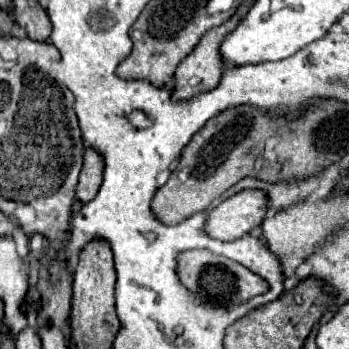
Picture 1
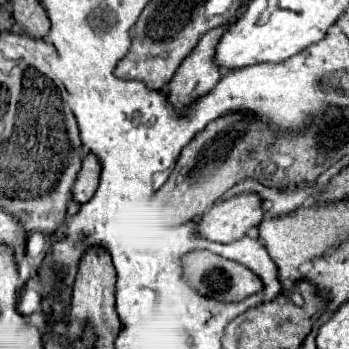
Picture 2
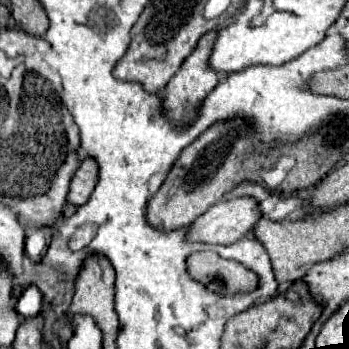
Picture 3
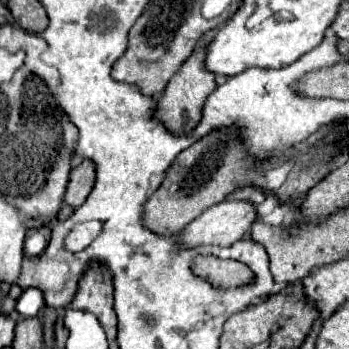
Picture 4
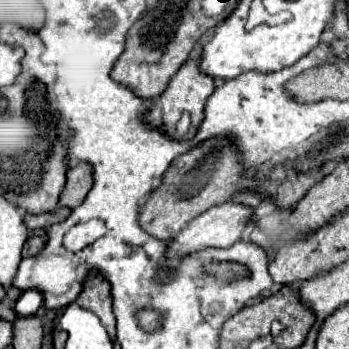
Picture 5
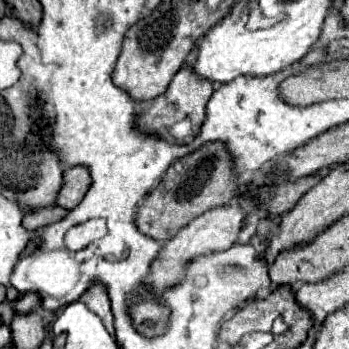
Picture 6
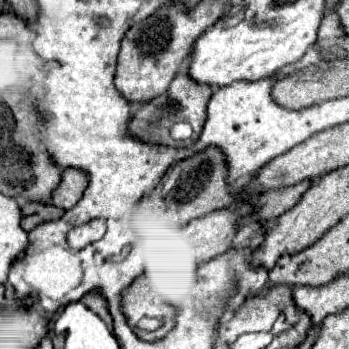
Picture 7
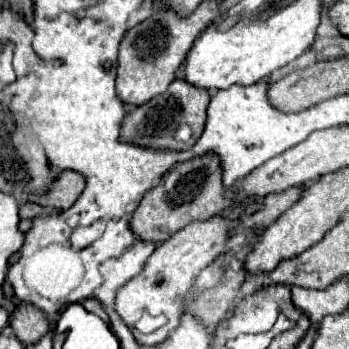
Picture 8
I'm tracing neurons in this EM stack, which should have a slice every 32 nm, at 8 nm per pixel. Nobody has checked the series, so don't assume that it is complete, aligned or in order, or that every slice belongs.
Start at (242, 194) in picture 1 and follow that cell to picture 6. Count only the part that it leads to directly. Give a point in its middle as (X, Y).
(217, 230)

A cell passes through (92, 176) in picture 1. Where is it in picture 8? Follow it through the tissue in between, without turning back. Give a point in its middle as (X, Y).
(71, 184)

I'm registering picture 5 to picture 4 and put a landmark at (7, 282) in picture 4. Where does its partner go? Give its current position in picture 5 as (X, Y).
(7, 282)

